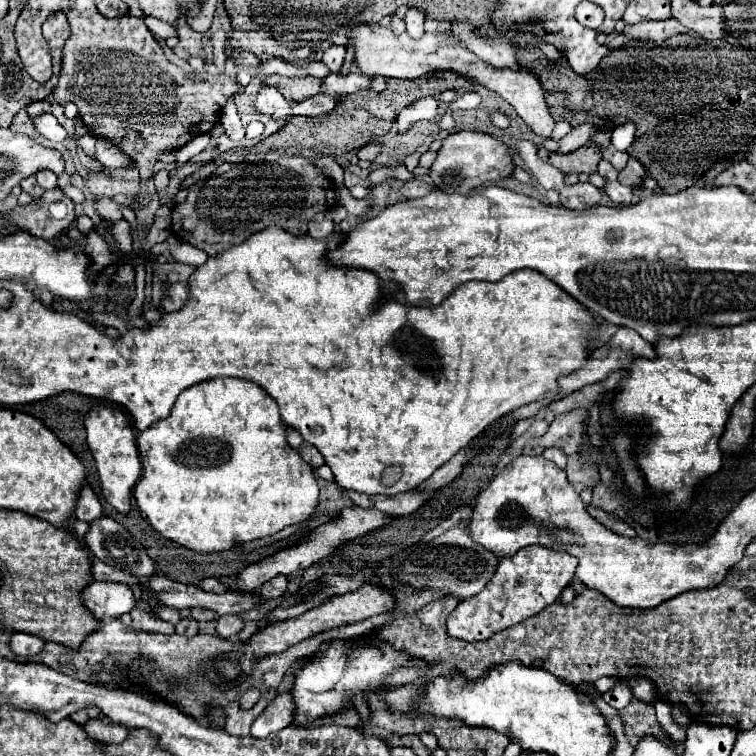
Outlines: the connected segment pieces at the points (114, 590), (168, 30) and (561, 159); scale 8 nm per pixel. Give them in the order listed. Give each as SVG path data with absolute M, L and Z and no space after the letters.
M90 581L80 591L80 601L90 609L90 613L98 619L104 617L120 617L130 613L136 605L134 595L124 583L102 583Z
M145 16L144 22L152 33L160 36L161 38L167 38L169 35L176 35L174 27L169 26L168 23L160 21L152 16Z
M586 143L582 149L576 149L574 153L568 153L568 155L558 155L558 153L540 149L540 159L544 163L554 165L564 175L568 175L568 173L594 173L602 155L598 147L594 147L592 143Z

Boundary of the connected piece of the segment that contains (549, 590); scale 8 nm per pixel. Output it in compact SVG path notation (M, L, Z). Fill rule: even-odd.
M528 545L514 553L514 557L500 559L490 585L478 593L478 597L458 603L458 607L448 615L448 635L462 641L482 641L524 621L526 617L540 613L560 597L564 587L568 587L568 583L574 579L576 567L578 559L574 555L550 551L540 545Z

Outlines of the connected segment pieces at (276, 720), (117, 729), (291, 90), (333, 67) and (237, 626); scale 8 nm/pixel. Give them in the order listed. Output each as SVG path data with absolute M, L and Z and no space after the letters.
M286 693L276 695L274 701L264 709L264 713L252 723L250 735L256 739L266 739L270 733L276 733L288 727L292 711L294 711L294 705L290 705L290 697L286 697Z
M108 717L90 719L90 721L86 721L82 727L84 727L86 735L88 735L94 743L98 743L98 745L118 743L118 741L126 739L126 733L128 733L128 729L126 729L124 725L118 725L118 723L110 721Z
M284 75L266 77L266 85L280 87L282 95L288 101L304 101L312 95L318 95L320 83L322 81L318 77L284 77Z
M332 45L332 47L328 47L328 49L324 51L322 63L324 63L330 71L338 73L340 67L342 67L342 61L344 61L344 53L346 53L346 49L342 49L340 45Z
M224 615L224 617L218 617L216 619L216 631L220 637L234 637L240 629L244 627L244 621L242 617L234 617L234 615Z

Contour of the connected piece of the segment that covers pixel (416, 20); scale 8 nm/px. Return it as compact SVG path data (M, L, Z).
M408 9L404 15L406 21L406 33L412 39L420 39L424 35L424 15L418 9Z

